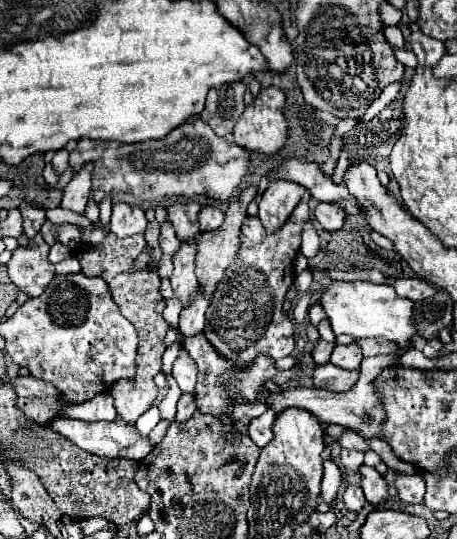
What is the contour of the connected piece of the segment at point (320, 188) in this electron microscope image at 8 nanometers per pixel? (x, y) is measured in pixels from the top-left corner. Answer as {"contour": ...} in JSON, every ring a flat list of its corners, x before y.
{"contour":[[289,159,285,161,283,167,279,167,273,175,275,179,287,179,303,185,317,201,337,201,337,199,347,199,355,203,355,199,349,195,345,185,335,185,331,177,325,177,321,167,317,163,303,163,299,159]]}

